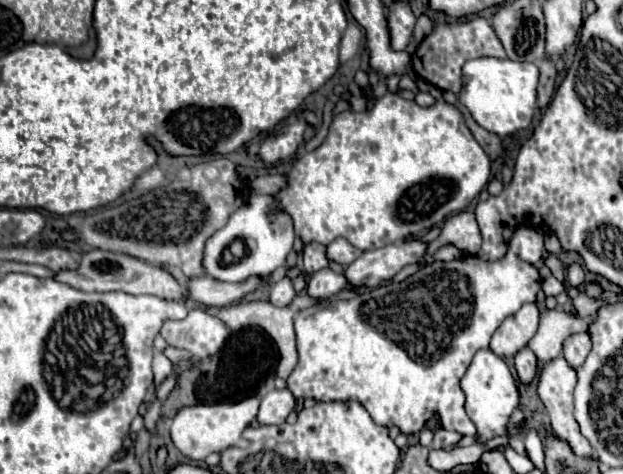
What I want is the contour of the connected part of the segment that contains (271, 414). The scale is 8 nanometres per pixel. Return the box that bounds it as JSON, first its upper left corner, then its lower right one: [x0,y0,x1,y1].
[258,389,296,425]

